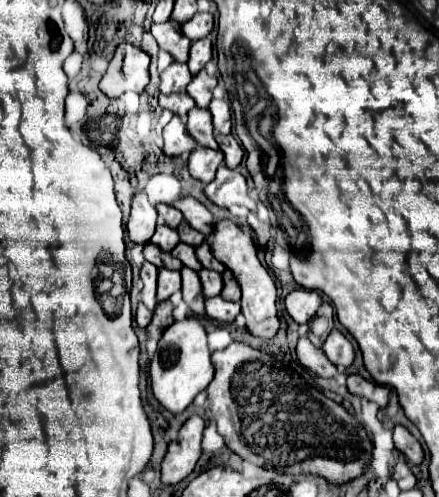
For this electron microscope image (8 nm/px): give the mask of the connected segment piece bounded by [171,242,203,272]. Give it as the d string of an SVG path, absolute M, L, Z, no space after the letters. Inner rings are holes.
M179 242L171 254L173 254L175 258L179 258L187 268L191 268L191 270L195 270L195 272L199 272L199 270L203 268L201 262L199 262L197 256L195 256L195 248L193 248L193 246L187 246L187 244Z

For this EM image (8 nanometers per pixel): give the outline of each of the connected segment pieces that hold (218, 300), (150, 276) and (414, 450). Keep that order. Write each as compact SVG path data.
M221 296L209 298L205 302L205 312L209 318L219 320L219 322L233 322L235 316L241 312L241 306L237 302L227 302Z
M145 262L141 268L141 280L143 280L143 304L153 310L157 306L155 288L157 288L157 266L151 266L151 262Z
M397 424L393 428L393 442L395 442L395 448L407 458L409 464L419 466L423 462L423 448L417 442L417 438L405 426Z

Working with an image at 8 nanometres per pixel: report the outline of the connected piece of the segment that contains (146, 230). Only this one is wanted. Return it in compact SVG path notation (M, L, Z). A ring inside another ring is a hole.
M145 192L135 194L131 202L131 216L127 222L129 238L135 244L147 244L155 232L155 222L157 222L157 210L147 200L147 194Z

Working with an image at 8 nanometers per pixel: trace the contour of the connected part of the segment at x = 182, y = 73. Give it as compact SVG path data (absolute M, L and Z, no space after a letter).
M173 62L171 66L167 66L163 72L161 72L161 92L163 94L171 94L171 92L179 92L179 90L185 90L187 84L191 82L191 72L185 64L181 62Z

